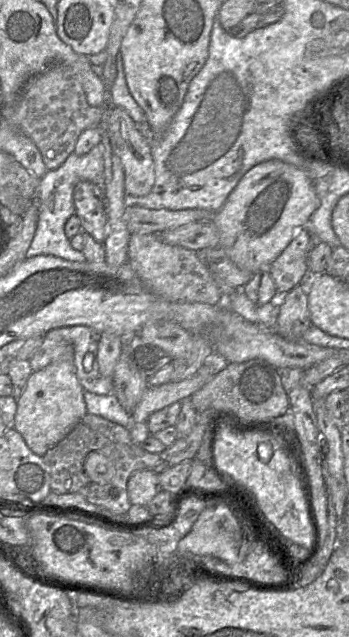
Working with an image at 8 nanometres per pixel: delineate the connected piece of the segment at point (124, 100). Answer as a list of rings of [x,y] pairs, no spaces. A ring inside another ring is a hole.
[[[120,53],[116,57],[116,69],[117,76],[110,88],[110,106],[124,109],[136,124],[146,126],[145,113],[129,92]]]

